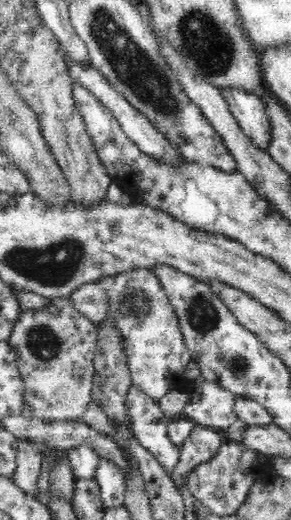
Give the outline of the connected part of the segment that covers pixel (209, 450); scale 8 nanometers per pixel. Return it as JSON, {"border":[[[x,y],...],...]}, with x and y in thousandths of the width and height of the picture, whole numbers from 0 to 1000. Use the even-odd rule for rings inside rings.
{"border":[[[674,819],[653,840],[619,862],[619,883],[588,917],[605,938],[622,946],[643,912],[670,906],[677,894],[722,887],[766,856],[773,833],[739,823]]]}

